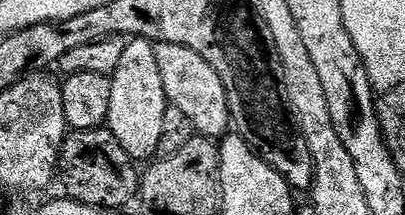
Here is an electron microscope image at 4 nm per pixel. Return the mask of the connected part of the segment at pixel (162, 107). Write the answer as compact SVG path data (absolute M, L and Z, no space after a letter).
M132 38L121 55L118 66L110 75L112 92L105 126L136 163L154 159L158 155L165 112L169 105L165 96L165 84L161 84L161 72L157 69L155 43L145 38Z

